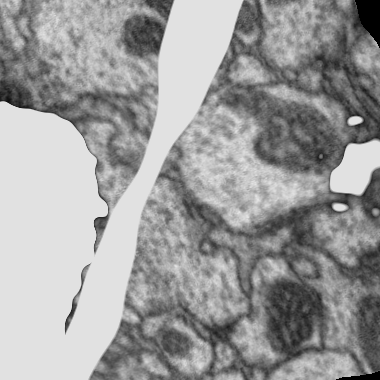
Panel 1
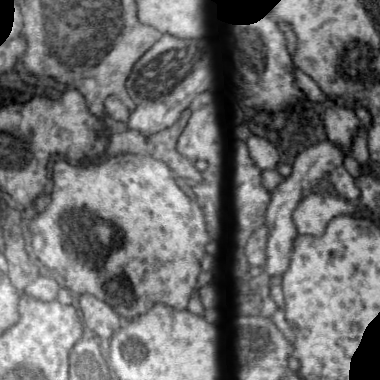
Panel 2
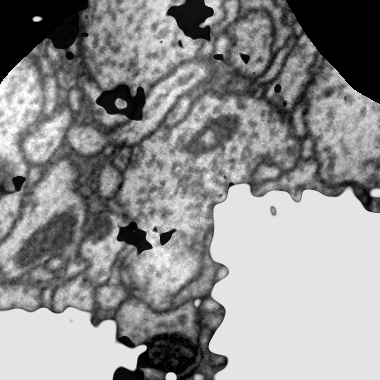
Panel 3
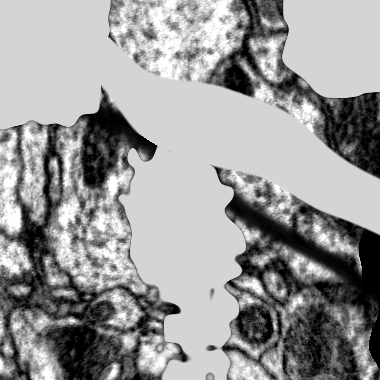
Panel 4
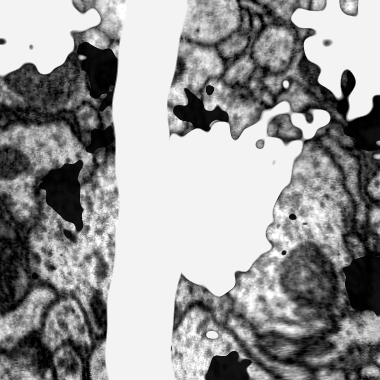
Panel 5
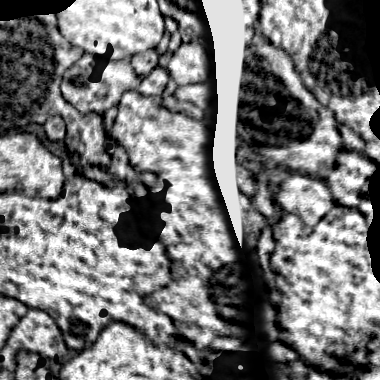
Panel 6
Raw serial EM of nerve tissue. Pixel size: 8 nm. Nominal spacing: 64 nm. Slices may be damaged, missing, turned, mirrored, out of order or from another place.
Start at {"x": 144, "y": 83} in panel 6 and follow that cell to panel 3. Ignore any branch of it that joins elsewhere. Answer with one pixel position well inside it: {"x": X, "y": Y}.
{"x": 109, "y": 296}

